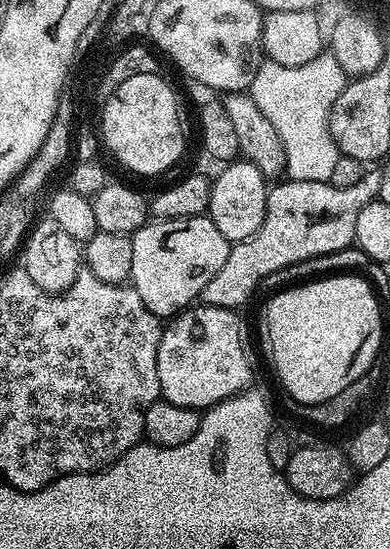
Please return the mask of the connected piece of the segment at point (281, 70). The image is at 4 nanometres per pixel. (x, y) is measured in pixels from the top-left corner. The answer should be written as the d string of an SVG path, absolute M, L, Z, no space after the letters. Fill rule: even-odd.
M322 53L308 64L286 66L270 61L260 63L253 77L249 94L257 101L257 109L273 121L277 137L285 149L285 175L287 179L328 182L339 160L339 146L331 136L331 110L333 101L343 91L345 76L337 57Z

